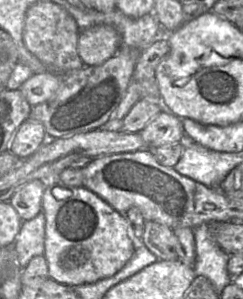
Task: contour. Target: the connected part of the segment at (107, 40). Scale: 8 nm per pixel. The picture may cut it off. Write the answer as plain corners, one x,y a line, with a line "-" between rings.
95,25
81,30
78,53
85,66
101,65
121,48
119,32
109,25

